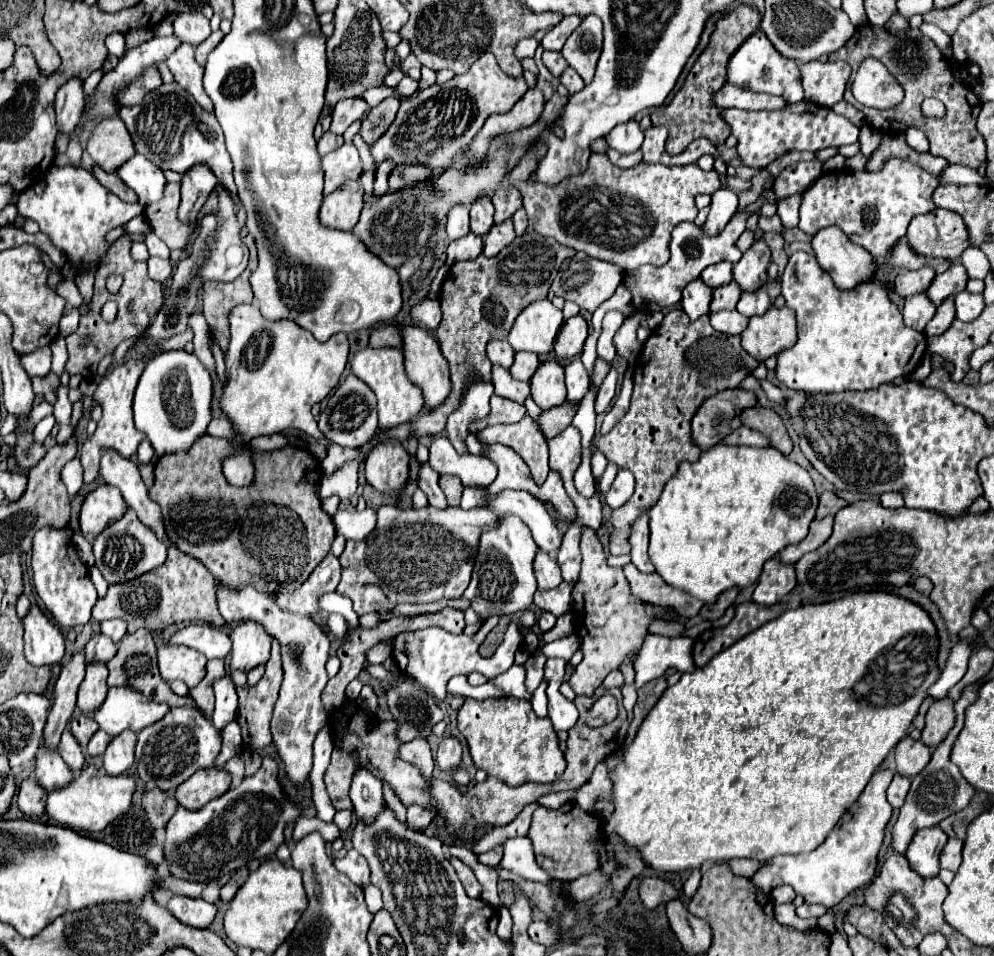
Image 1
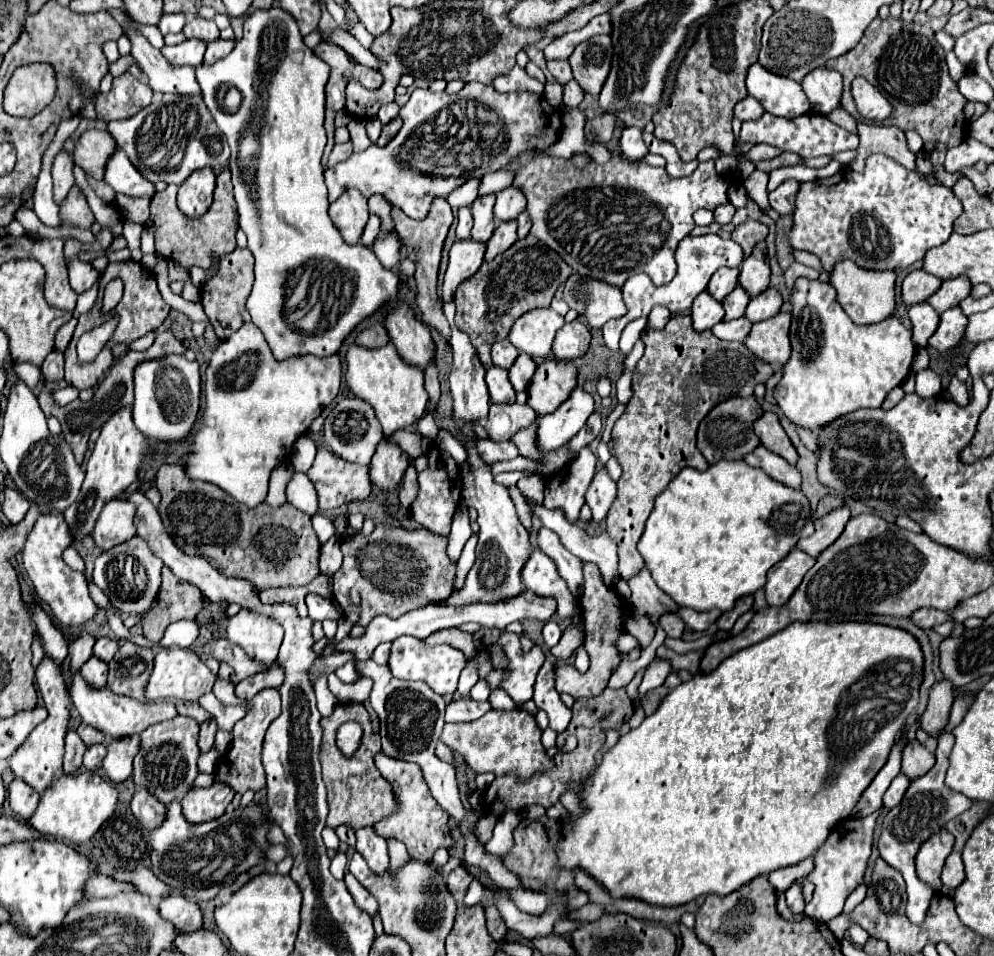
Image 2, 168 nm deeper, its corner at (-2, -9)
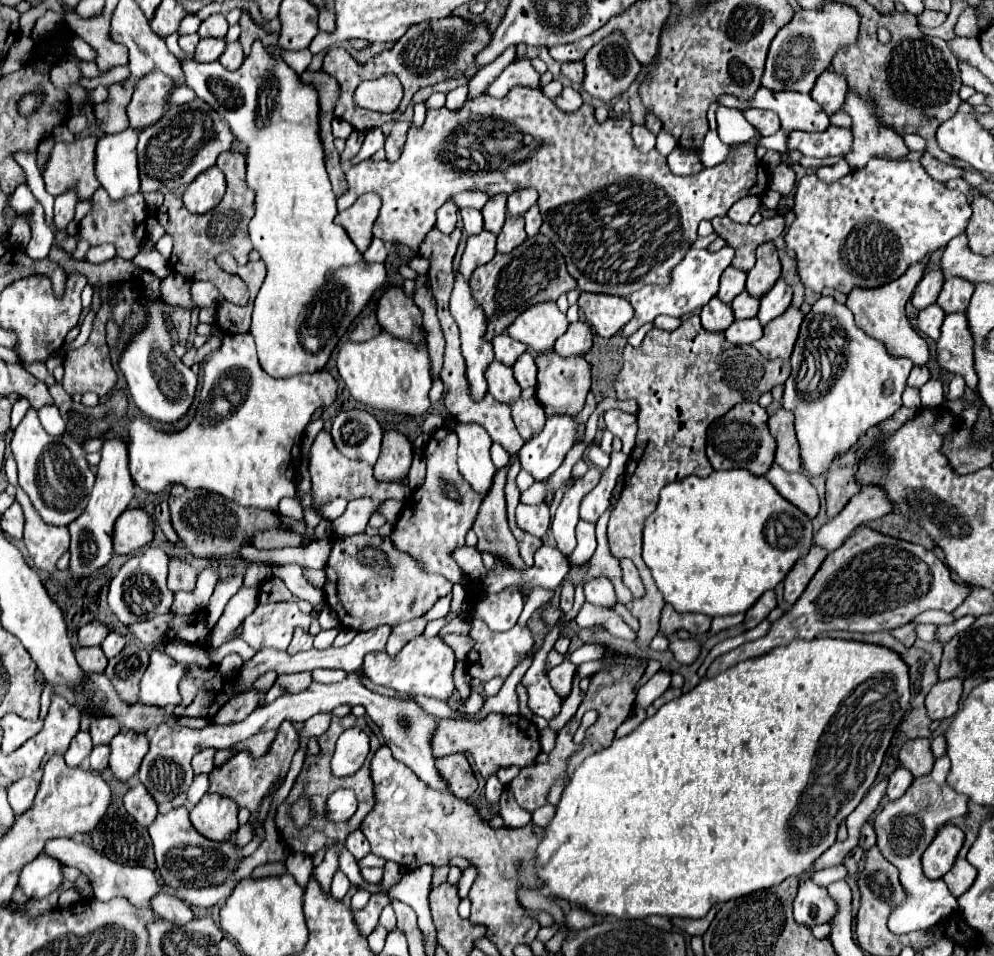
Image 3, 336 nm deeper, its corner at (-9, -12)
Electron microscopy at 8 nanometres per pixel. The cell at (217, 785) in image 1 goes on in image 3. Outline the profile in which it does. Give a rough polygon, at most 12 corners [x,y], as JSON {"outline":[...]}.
{"outline":[[205,794],[189,814],[197,832],[227,840],[237,828],[237,804]]}

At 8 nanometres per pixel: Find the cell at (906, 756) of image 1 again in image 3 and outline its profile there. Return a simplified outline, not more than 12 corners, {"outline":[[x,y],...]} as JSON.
{"outline":[[927,738],[907,740],[899,762],[913,776],[929,774],[935,762]]}

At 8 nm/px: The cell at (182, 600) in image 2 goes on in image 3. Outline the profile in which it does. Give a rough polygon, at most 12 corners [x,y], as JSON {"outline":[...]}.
{"outline":[[169,562],[169,588],[193,592],[197,572],[191,564]]}

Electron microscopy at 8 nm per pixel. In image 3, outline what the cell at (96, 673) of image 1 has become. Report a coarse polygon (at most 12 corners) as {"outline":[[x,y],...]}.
{"outline":[[73,642],[79,666],[87,674],[103,674],[107,658],[99,646],[79,648]]}

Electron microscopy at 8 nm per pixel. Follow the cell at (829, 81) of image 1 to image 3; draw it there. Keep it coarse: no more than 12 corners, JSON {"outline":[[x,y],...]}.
{"outline":[[825,70],[811,96],[827,116],[843,108],[847,80]]}

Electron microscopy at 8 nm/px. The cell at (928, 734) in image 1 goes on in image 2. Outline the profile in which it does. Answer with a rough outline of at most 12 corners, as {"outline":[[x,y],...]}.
{"outline":[[936,681],[920,727],[932,737],[948,723],[954,687]]}

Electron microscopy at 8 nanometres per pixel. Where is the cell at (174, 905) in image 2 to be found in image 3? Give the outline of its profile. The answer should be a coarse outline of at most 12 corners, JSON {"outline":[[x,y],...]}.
{"outline":[[167,894],[155,896],[151,908],[163,920],[187,924],[195,918],[189,904]]}

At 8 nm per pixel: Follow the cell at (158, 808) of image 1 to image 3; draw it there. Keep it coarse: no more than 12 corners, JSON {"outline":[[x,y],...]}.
{"outline":[[143,784],[133,786],[123,804],[141,824],[151,826],[159,814]]}

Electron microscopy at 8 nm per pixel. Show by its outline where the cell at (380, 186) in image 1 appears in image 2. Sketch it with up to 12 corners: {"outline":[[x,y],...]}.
{"outline":[[370,215],[362,243],[372,247],[374,239],[380,233],[380,219]]}

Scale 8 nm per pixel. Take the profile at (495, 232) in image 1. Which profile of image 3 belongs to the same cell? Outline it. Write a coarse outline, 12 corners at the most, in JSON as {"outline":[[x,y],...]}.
{"outline":[[507,218],[497,252],[511,252],[527,238],[523,218]]}

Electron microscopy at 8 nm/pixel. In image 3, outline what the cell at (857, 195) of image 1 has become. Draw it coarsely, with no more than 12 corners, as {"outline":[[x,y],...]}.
{"outline":[[919,162],[797,184],[785,234],[815,292],[875,288],[965,232]]}

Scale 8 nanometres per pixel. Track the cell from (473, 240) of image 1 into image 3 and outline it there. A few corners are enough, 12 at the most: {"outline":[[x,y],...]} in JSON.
{"outline":[[495,236],[467,238],[459,274],[469,282],[475,268],[495,256]]}

